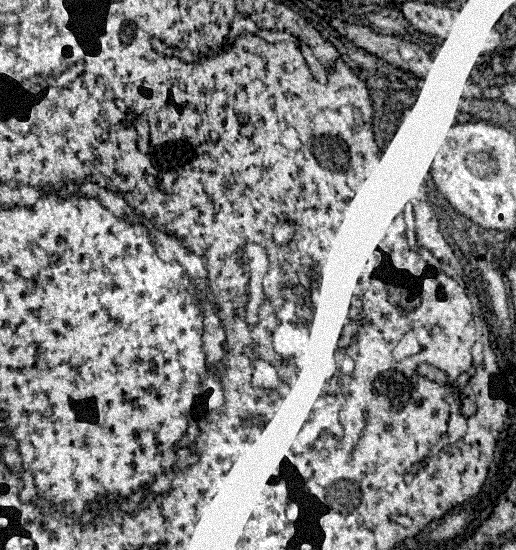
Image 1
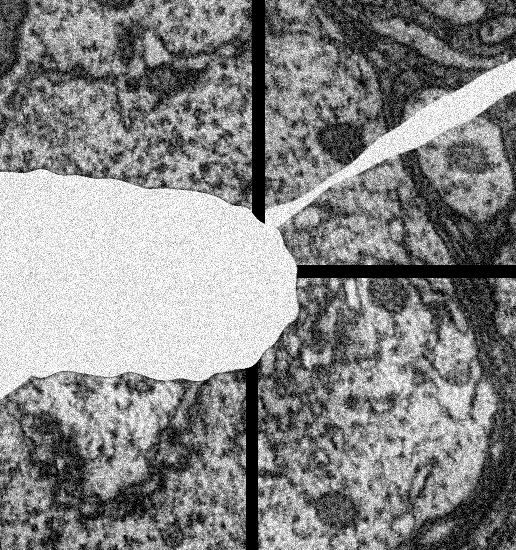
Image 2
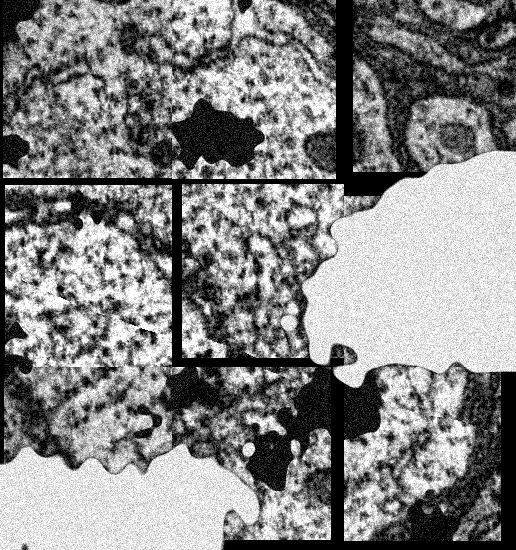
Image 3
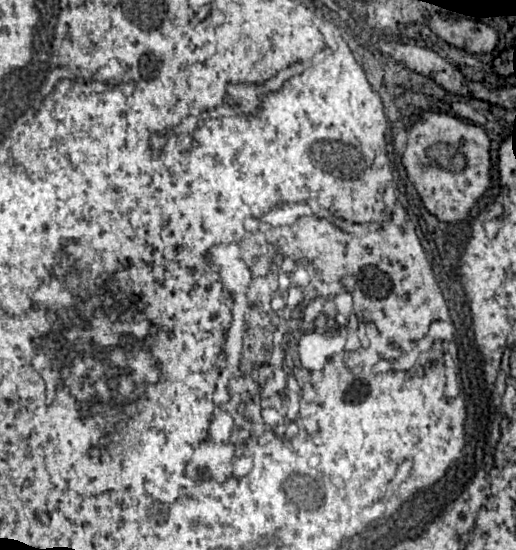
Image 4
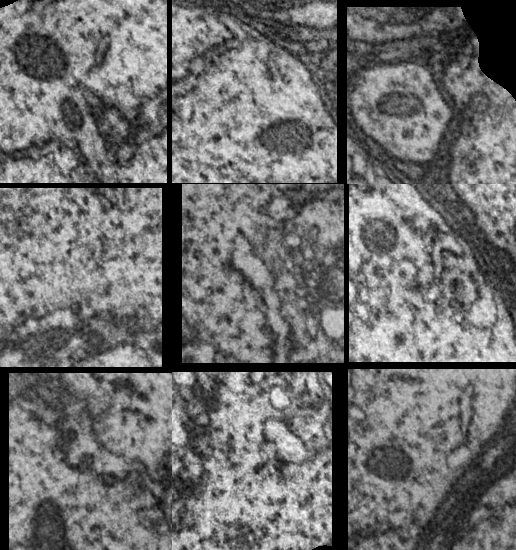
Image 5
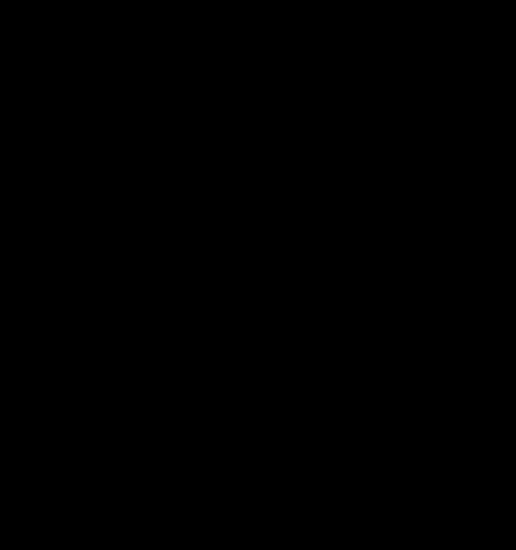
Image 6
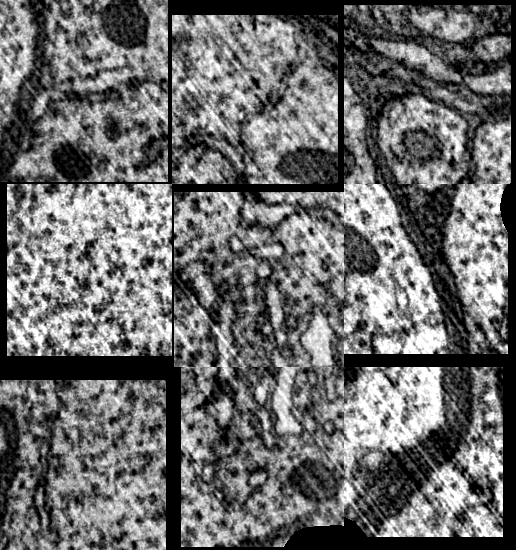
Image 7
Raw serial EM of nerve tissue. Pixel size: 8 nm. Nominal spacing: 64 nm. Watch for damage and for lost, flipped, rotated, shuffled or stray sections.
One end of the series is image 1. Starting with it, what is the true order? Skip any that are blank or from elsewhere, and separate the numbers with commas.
1, 3, 2, 5, 4, 7

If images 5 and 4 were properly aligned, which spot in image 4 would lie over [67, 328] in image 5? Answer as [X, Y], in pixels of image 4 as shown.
[72, 253]

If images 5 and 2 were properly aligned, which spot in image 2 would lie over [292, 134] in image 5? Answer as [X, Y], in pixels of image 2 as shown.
[343, 139]

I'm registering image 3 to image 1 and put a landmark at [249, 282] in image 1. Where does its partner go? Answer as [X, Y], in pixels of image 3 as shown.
[262, 276]

